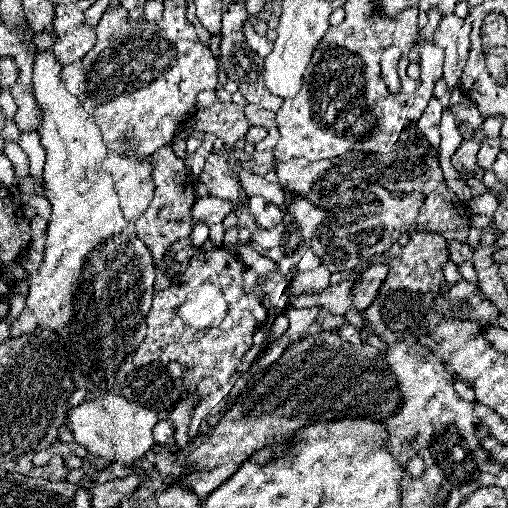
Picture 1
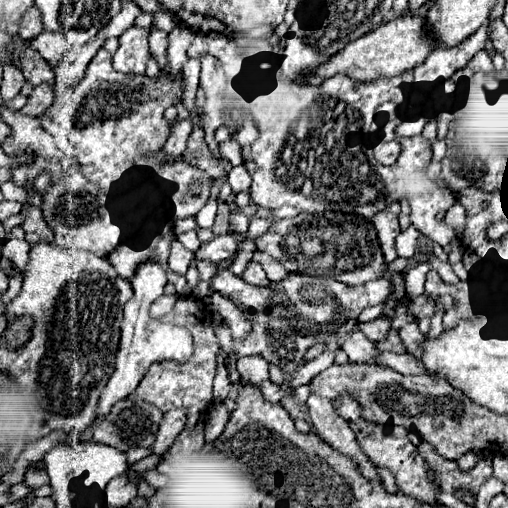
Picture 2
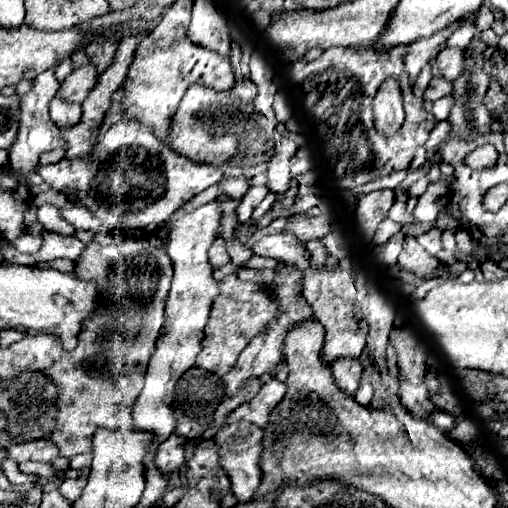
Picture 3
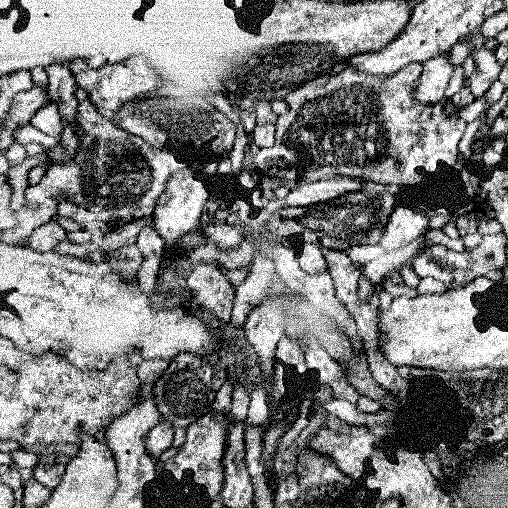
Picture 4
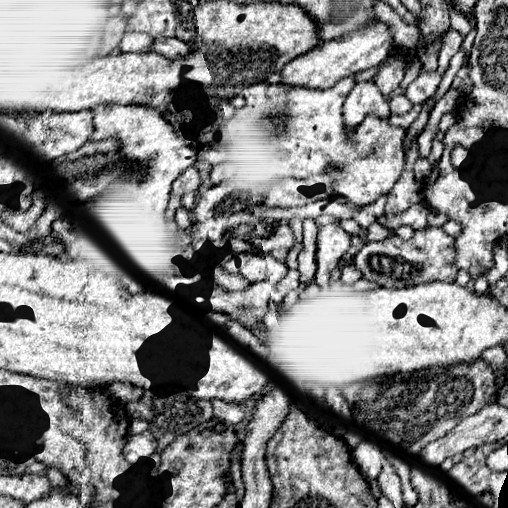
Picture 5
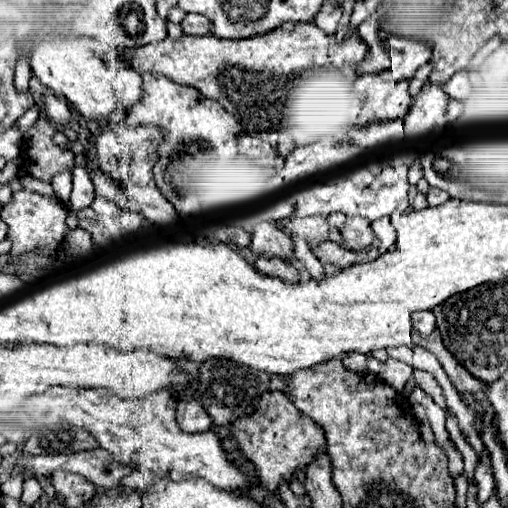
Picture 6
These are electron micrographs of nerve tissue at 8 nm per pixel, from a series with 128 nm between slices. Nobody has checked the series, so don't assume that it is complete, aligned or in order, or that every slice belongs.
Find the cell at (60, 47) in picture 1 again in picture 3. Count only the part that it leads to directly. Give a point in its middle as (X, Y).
(78, 86)

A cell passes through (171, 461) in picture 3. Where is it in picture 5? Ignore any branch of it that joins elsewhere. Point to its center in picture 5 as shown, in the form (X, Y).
(138, 449)

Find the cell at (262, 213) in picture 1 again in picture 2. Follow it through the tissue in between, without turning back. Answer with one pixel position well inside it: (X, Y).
(254, 274)

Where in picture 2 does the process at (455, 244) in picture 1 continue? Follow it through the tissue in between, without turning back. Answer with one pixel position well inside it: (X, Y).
(393, 344)

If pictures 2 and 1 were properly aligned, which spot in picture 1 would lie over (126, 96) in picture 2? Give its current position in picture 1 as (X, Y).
(134, 61)

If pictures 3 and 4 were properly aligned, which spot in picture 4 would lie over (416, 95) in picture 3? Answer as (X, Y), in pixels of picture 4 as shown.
(446, 97)

